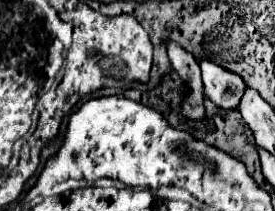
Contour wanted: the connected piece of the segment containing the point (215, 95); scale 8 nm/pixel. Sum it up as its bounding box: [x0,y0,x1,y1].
[200,61,246,109]

